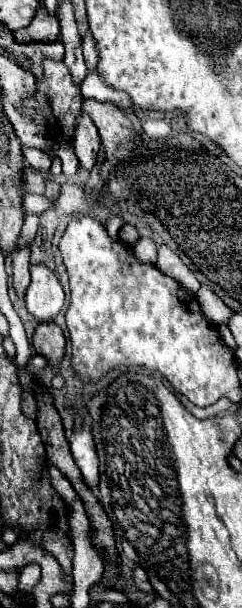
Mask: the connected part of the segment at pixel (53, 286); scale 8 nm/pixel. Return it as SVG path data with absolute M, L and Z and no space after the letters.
M31 264L31 284L25 296L29 314L39 322L51 322L63 308L63 298L65 294L57 276L45 264Z

